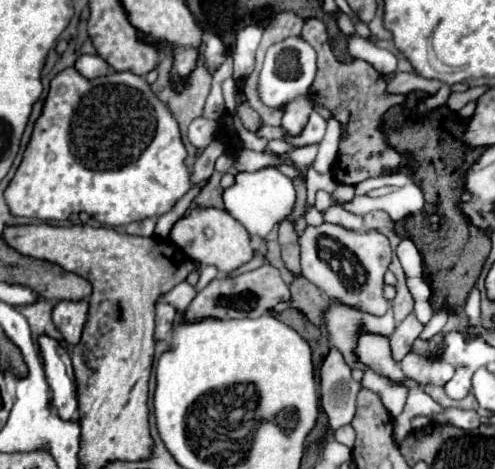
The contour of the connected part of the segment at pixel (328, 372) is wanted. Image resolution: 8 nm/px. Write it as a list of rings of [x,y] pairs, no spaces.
[[[332,349],[324,359],[320,377],[322,407],[330,419],[330,431],[336,431],[352,421],[356,413],[356,395],[360,391],[360,383],[352,379],[350,367],[344,363],[342,353],[336,349]]]

